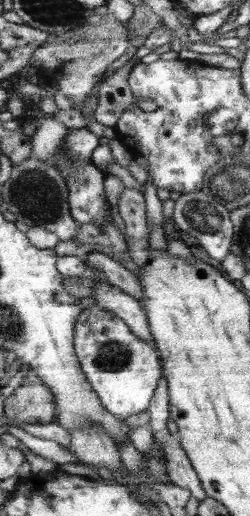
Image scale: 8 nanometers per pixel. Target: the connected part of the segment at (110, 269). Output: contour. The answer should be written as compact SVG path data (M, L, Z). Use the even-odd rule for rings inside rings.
M99 251L87 253L84 260L87 267L100 269L107 277L108 283L118 287L123 293L141 302L144 299L143 286L139 278L125 266L113 260L112 256Z

